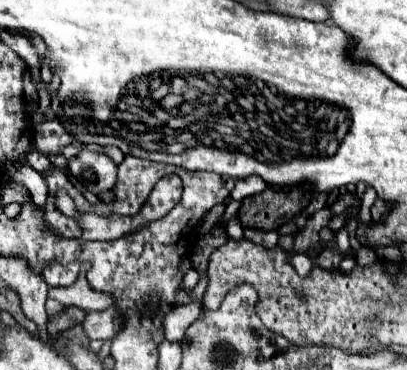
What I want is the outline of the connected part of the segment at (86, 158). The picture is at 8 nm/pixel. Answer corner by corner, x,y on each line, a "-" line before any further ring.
82,149
78,157
70,159
70,171
74,179
92,195
112,191
118,181
118,165
108,155
90,149

